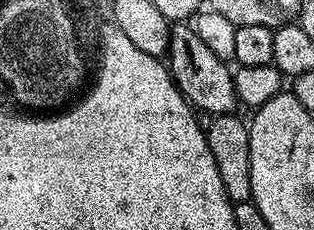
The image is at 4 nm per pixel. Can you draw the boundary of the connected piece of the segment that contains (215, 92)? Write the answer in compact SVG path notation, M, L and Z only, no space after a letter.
M176 23L171 26L172 34L168 40L166 64L172 79L180 89L180 94L187 99L193 110L207 115L228 115L237 108L238 102L234 91L233 70L229 62L218 59L202 39L198 39L195 28L188 23Z

